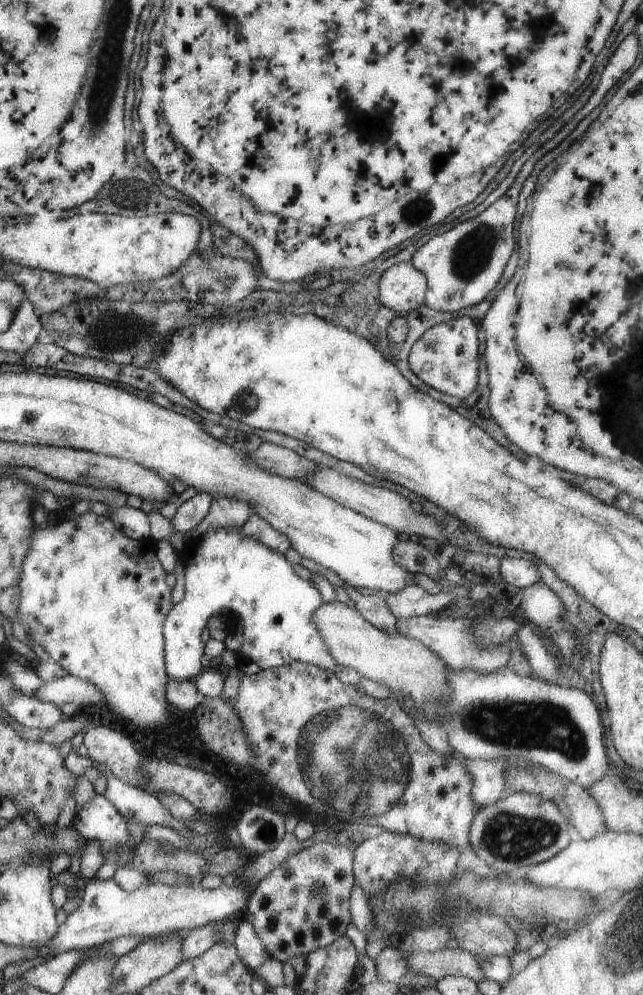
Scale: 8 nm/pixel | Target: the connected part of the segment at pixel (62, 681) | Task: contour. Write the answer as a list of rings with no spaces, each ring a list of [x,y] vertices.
[[[69,674],[46,683],[42,682],[40,688],[34,692],[34,697],[59,707],[66,702],[73,702],[77,706],[103,702],[99,690],[93,688],[91,683]]]

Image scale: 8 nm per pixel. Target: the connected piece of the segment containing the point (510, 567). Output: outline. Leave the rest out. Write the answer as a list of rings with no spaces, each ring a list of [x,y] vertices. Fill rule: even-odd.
[[[501,557],[499,575],[509,587],[525,588],[540,580],[538,568],[531,560]]]

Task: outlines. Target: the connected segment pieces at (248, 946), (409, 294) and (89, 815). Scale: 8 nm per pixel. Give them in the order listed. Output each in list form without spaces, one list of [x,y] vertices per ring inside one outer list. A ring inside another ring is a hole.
[[[240,920],[237,924],[233,943],[237,956],[251,972],[255,970],[255,967],[263,964],[267,958],[270,958],[257,938],[255,929],[245,920]]]
[[[409,262],[392,264],[386,268],[378,282],[380,304],[404,316],[407,312],[424,304],[426,279]]]
[[[95,795],[77,811],[72,827],[84,838],[116,845],[125,843],[127,831],[123,816],[104,797]]]

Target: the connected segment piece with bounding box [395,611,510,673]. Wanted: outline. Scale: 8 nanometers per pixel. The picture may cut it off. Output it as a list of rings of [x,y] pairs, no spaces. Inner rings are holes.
[[[448,611],[442,616],[436,614],[399,619],[395,621],[396,630],[401,636],[419,641],[421,645],[433,651],[447,667],[452,669],[471,669],[483,673],[492,673],[505,667],[510,655],[509,645],[483,649],[472,641],[472,623],[470,620],[454,618]]]

